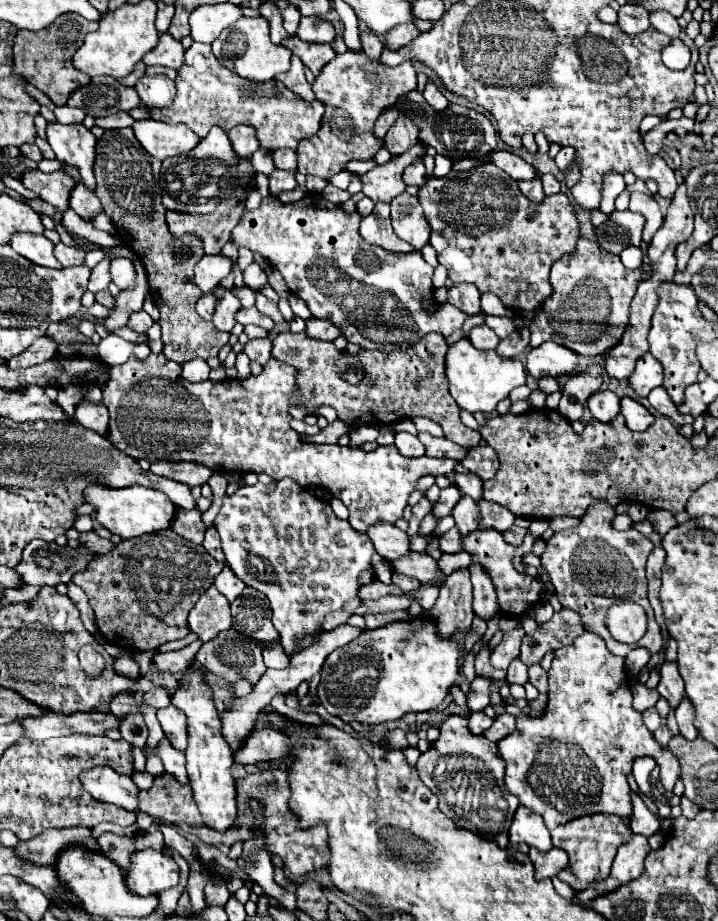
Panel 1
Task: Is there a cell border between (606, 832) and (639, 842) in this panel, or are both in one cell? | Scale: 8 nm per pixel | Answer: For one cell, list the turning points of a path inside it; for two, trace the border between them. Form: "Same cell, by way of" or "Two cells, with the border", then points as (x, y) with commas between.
Two cells, with the border (575, 893), (590, 888), (597, 882), (607, 880), (620, 846), (632, 841), (636, 835)

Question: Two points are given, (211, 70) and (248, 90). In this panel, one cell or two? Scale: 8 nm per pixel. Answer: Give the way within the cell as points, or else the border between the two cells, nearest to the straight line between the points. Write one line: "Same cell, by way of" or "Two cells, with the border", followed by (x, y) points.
Same cell, by way of (229, 80)

